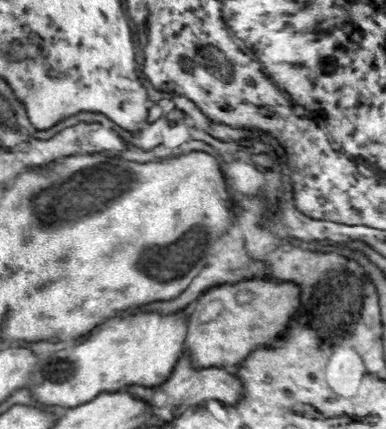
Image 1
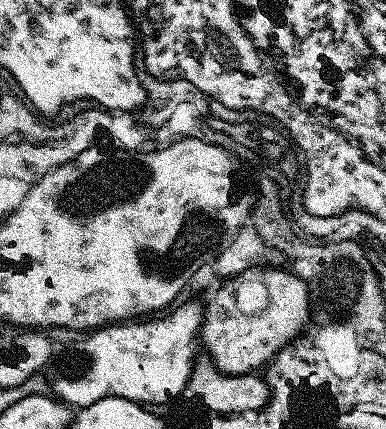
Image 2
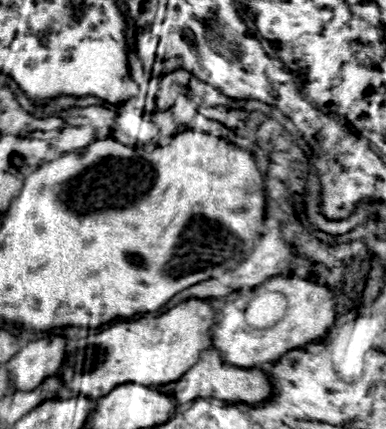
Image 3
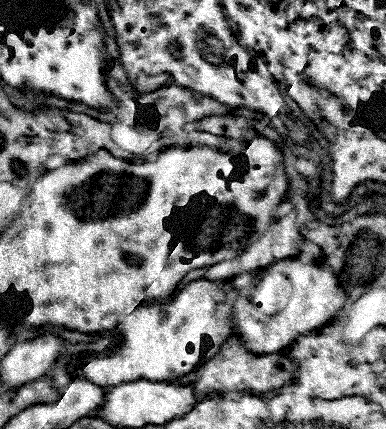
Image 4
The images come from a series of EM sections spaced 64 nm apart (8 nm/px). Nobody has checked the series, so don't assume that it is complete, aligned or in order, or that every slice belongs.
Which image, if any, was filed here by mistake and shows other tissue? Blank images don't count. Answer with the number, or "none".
none

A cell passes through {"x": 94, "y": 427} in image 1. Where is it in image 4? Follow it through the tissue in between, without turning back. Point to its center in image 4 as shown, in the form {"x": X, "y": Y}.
{"x": 142, "y": 403}

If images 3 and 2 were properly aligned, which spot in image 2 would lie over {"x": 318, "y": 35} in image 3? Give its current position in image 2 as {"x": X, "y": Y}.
{"x": 304, "y": 39}

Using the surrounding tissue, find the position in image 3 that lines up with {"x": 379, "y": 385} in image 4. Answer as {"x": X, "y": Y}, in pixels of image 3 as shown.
{"x": 375, "y": 406}

